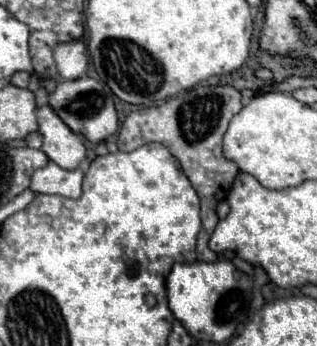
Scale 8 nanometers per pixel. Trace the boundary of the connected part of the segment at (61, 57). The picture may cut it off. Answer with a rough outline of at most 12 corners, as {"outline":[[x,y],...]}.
{"outline":[[81,39],[55,47],[57,71],[77,79],[87,71],[87,47]]}

